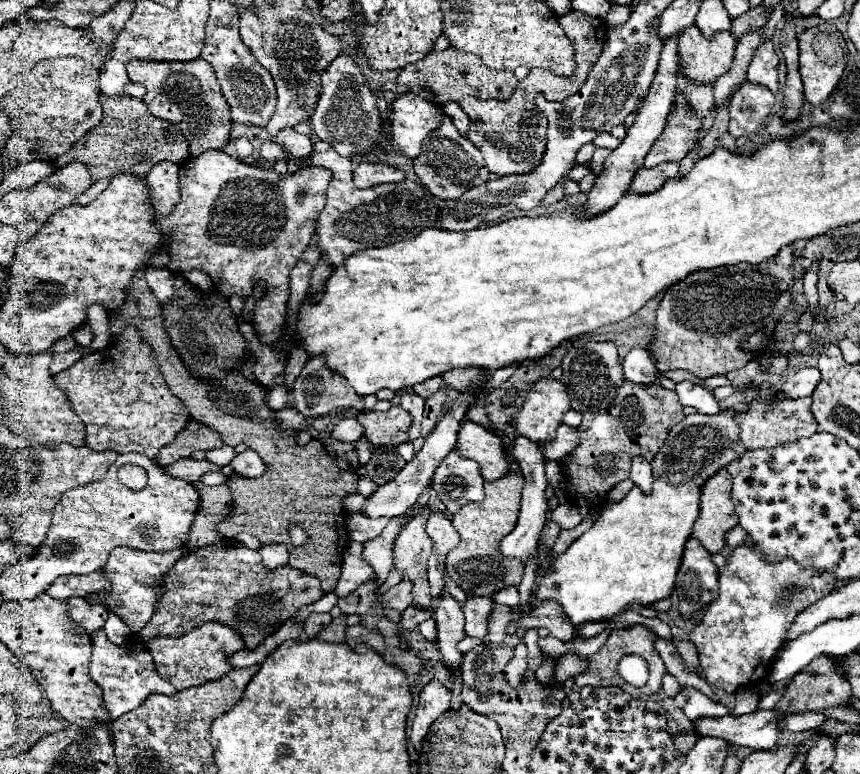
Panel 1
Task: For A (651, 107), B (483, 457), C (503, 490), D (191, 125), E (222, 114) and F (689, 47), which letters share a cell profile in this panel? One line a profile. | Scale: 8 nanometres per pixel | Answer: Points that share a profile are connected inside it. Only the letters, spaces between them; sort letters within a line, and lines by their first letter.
A
B
C
D E
F

